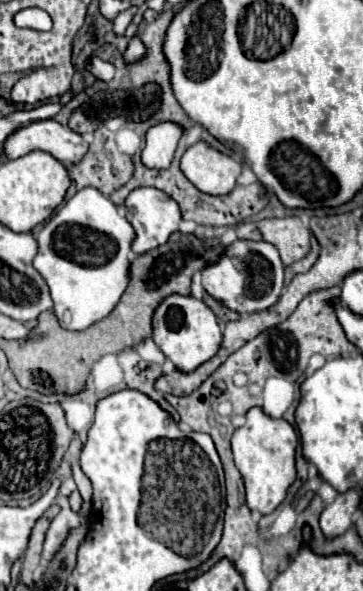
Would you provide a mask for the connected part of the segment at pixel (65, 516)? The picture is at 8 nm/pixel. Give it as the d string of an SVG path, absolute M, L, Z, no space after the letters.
M61 495L60 512L52 520L52 524L46 532L46 542L44 542L44 552L42 552L44 564L48 564L56 556L56 552L62 548L62 544L66 542L70 532L76 530L80 524L82 524L82 520L76 512L70 510L68 497Z

